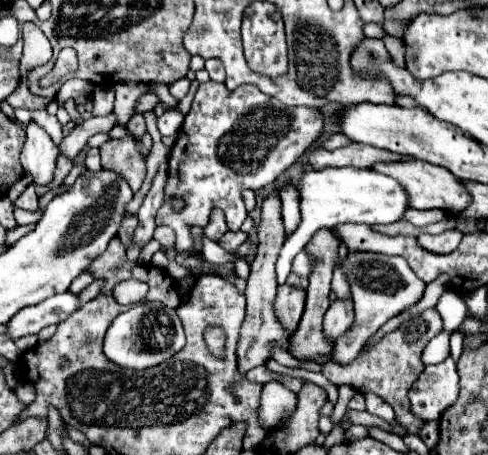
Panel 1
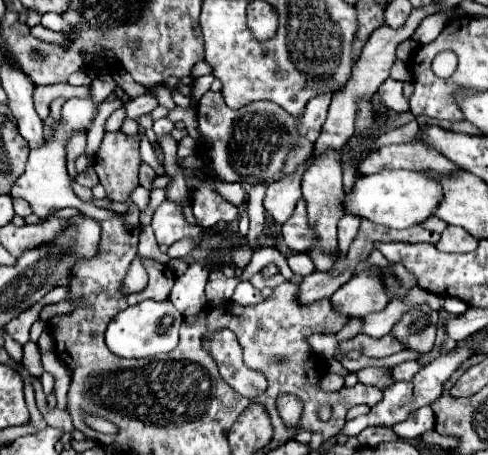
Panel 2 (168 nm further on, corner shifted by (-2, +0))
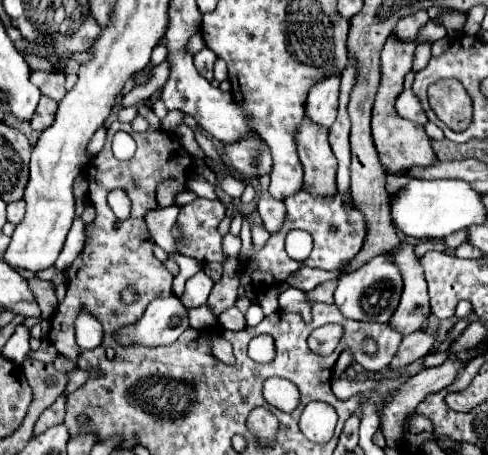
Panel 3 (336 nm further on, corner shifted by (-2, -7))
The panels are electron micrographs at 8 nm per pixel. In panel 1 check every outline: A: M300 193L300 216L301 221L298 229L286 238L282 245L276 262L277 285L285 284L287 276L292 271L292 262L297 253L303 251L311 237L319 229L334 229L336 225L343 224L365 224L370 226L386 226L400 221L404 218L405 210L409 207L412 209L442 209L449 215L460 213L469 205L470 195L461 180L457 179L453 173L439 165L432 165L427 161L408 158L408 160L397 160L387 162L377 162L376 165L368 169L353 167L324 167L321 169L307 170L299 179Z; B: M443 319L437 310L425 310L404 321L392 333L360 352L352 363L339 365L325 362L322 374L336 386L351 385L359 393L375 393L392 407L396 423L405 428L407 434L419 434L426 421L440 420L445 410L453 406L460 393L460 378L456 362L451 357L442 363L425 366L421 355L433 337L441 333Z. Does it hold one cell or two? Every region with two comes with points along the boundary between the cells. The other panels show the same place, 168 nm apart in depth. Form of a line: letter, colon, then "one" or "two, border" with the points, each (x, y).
A: two, border (369, 168), (394, 178), (402, 186), (410, 206)
B: two, border (426, 366), (408, 391), (409, 407), (425, 421)

